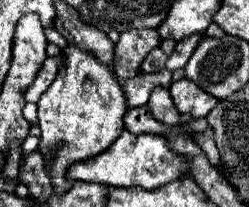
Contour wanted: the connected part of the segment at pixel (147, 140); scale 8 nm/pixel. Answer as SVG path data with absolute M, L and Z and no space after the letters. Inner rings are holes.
M123 130L121 136L105 152L97 154L97 158L89 158L89 162L77 162L77 166L69 166L69 178L73 178L73 180L103 182L103 184L115 186L115 188L139 186L145 190L153 190L183 174L189 174L187 160L173 154L163 136L157 136L157 134L135 136L127 130Z

